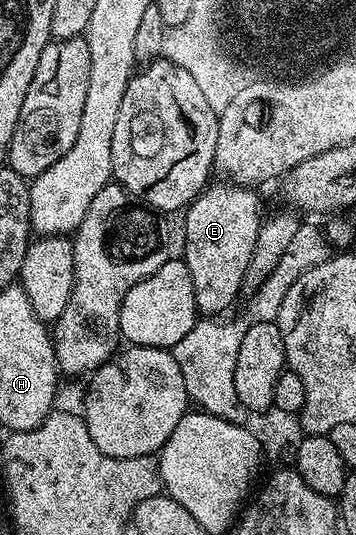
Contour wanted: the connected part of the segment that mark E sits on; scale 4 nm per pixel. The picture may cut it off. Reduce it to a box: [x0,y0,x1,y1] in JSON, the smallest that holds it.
[184,181,262,317]

